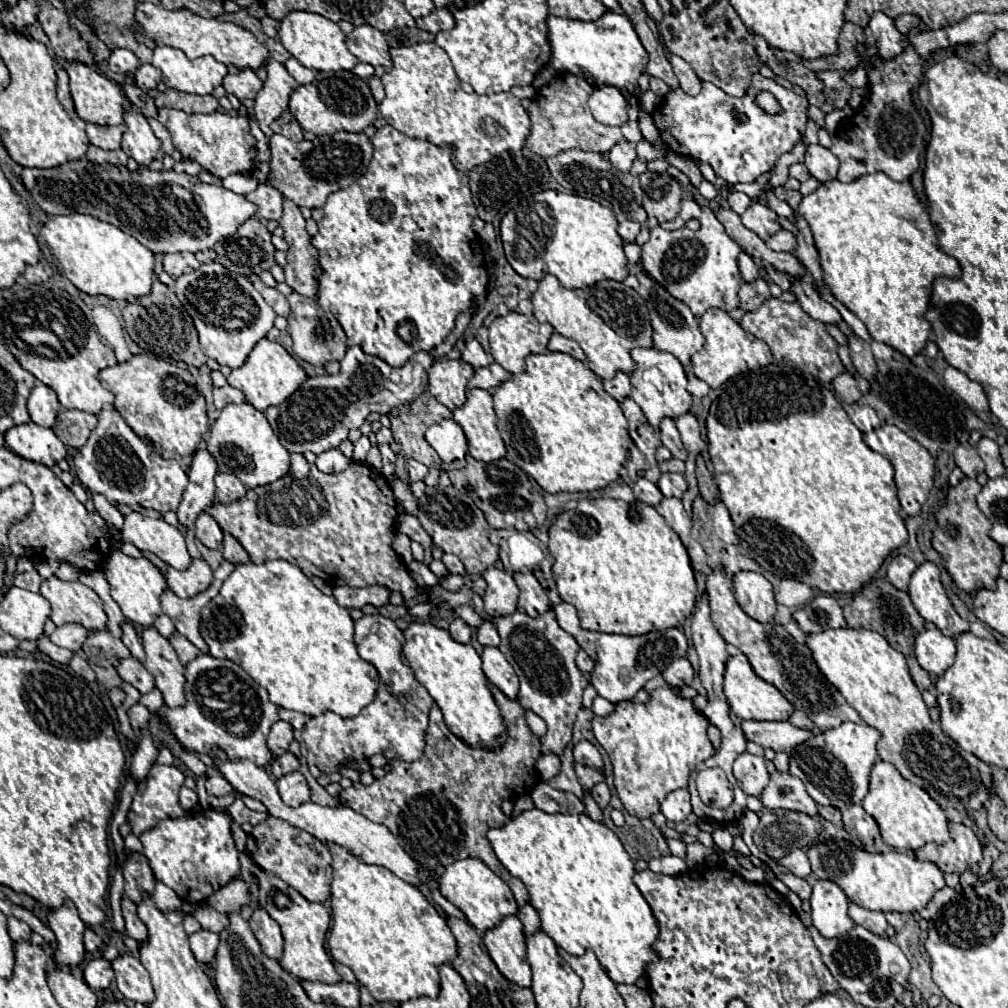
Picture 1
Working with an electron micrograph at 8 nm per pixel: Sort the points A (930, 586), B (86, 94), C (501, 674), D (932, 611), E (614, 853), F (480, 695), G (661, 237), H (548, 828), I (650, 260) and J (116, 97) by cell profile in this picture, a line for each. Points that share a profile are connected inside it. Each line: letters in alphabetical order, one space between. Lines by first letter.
A D
B J
C
E H
F
G I

